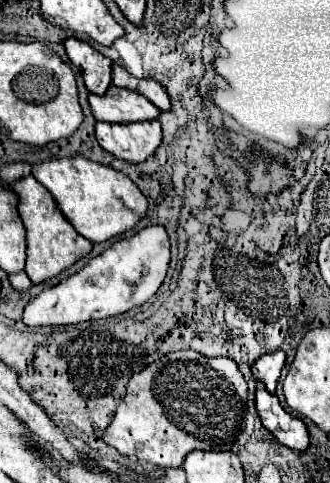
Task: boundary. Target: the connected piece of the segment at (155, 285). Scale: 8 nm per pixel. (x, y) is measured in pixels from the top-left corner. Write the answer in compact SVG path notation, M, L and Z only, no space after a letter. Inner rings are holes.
M148 226L132 238L124 238L92 258L80 272L62 280L54 288L42 290L24 310L24 324L68 326L86 320L100 320L128 312L144 304L162 286L170 264L170 240L164 226Z

